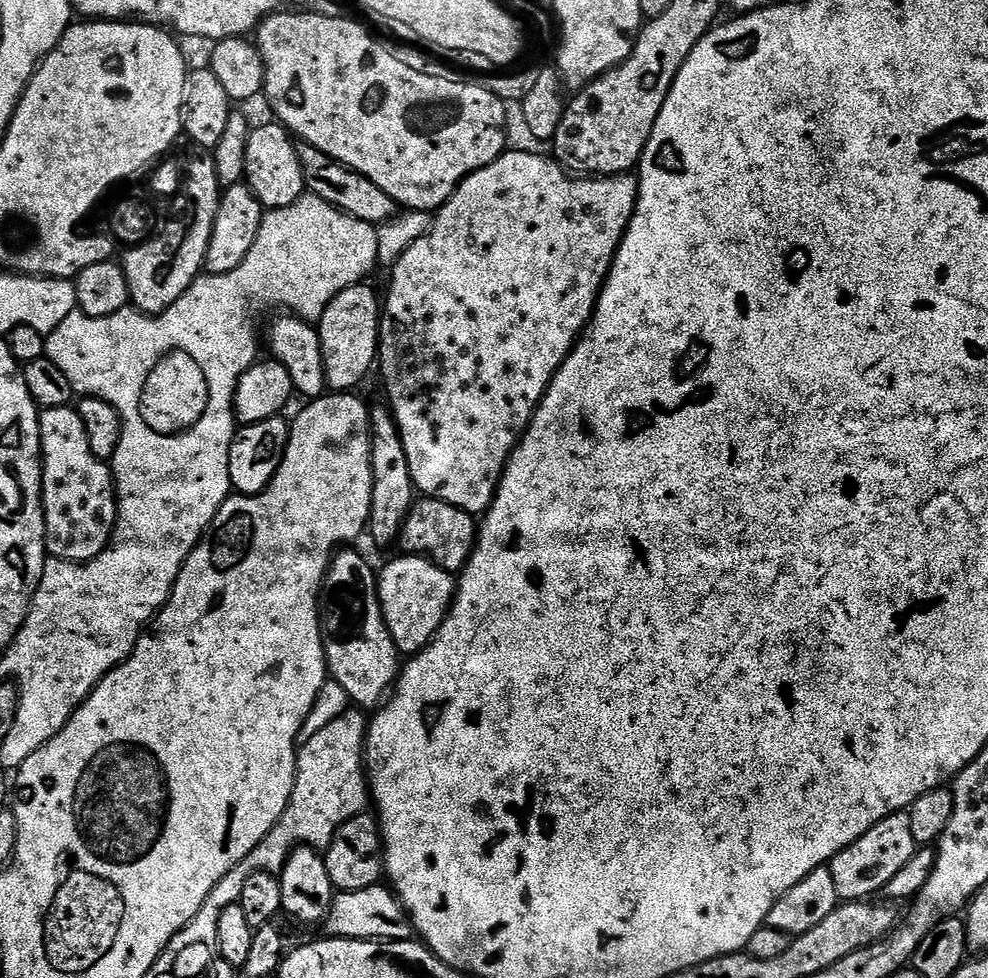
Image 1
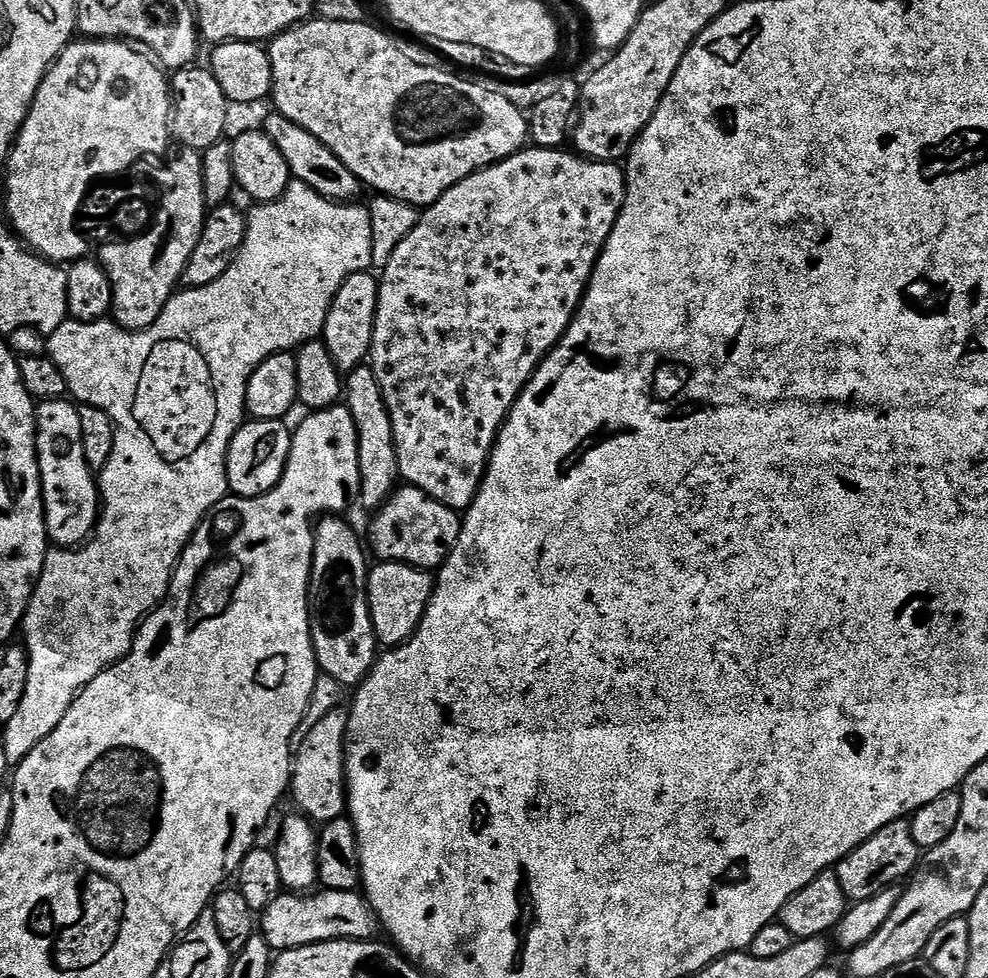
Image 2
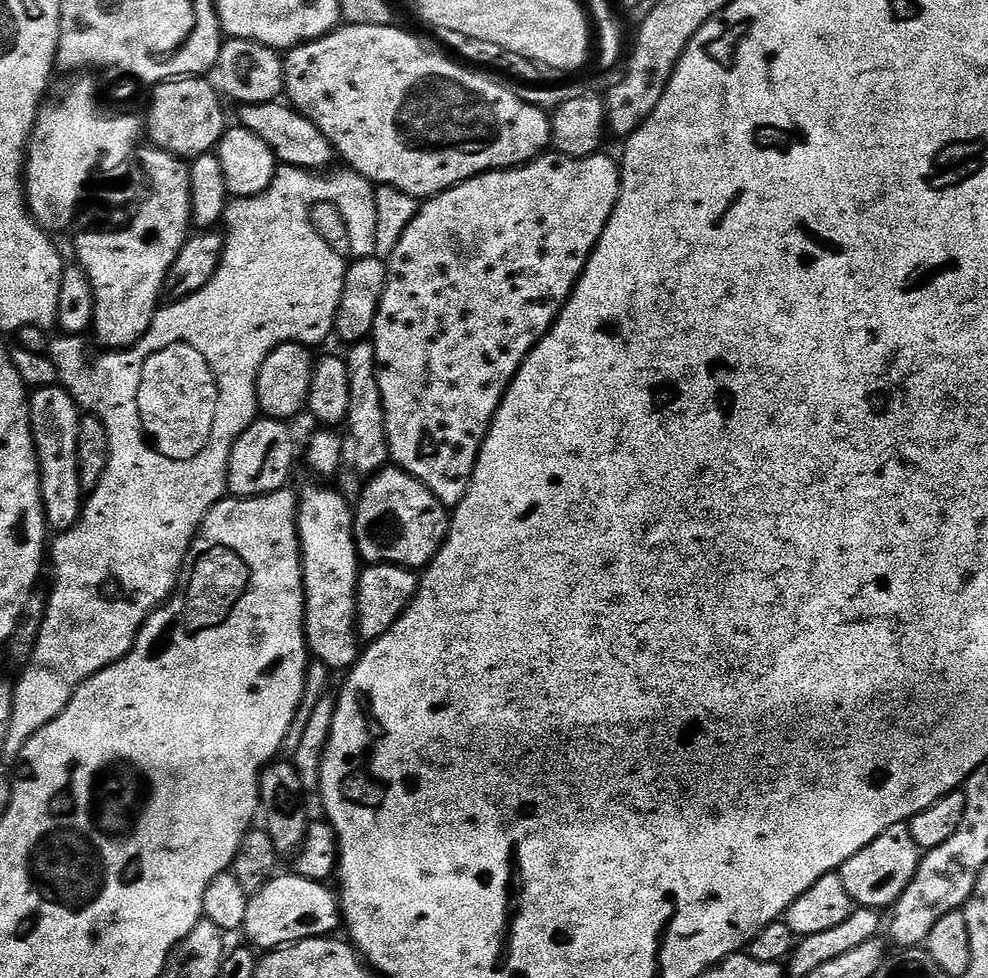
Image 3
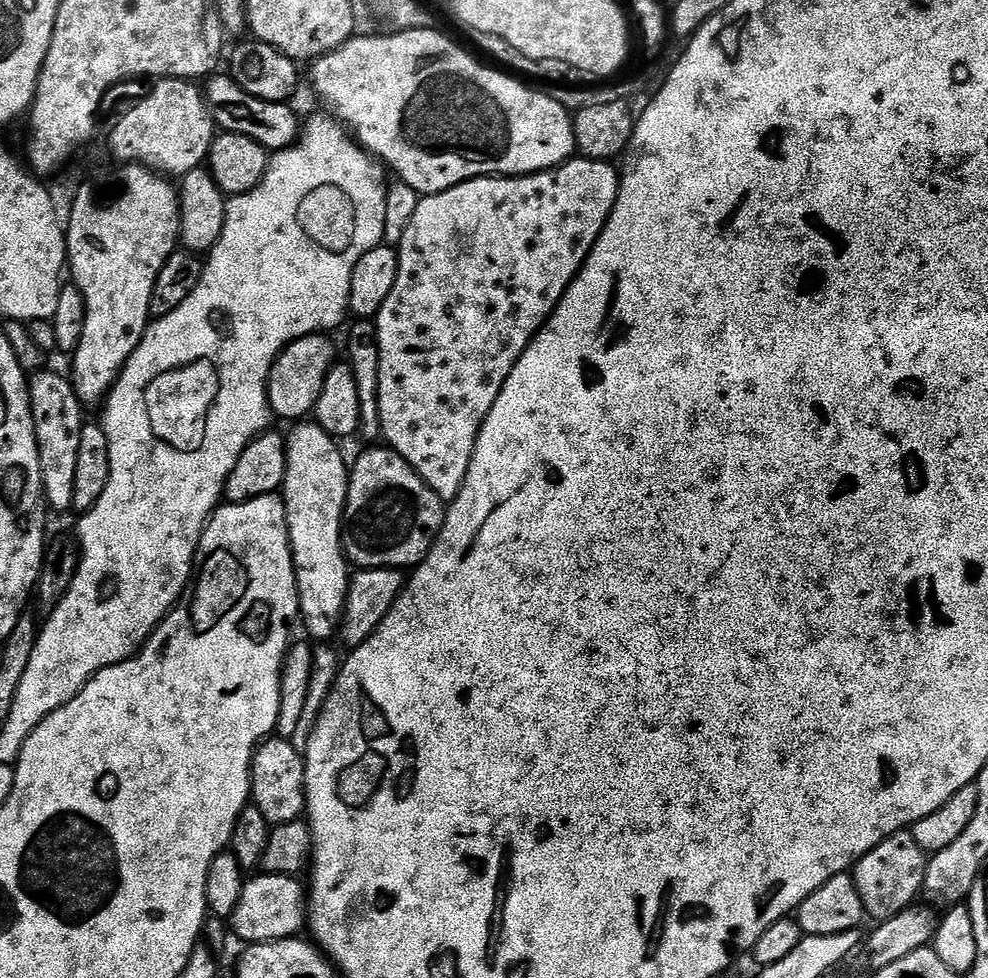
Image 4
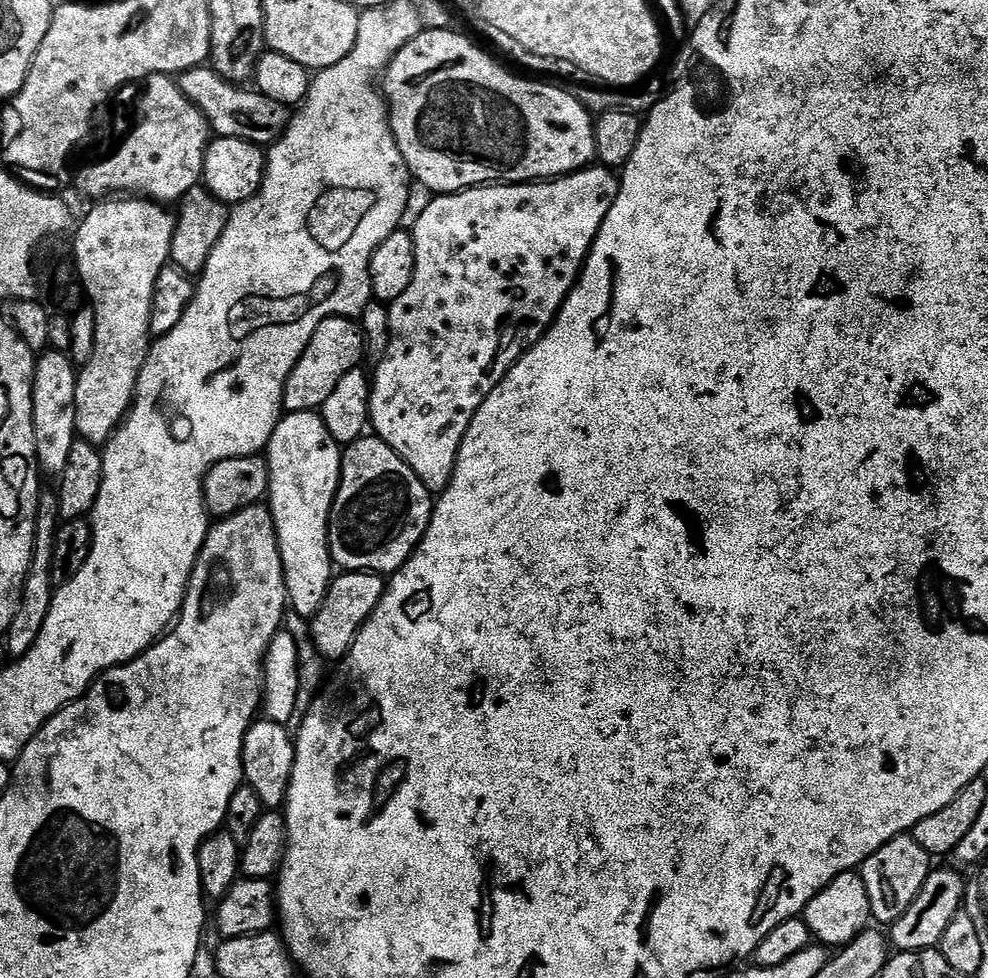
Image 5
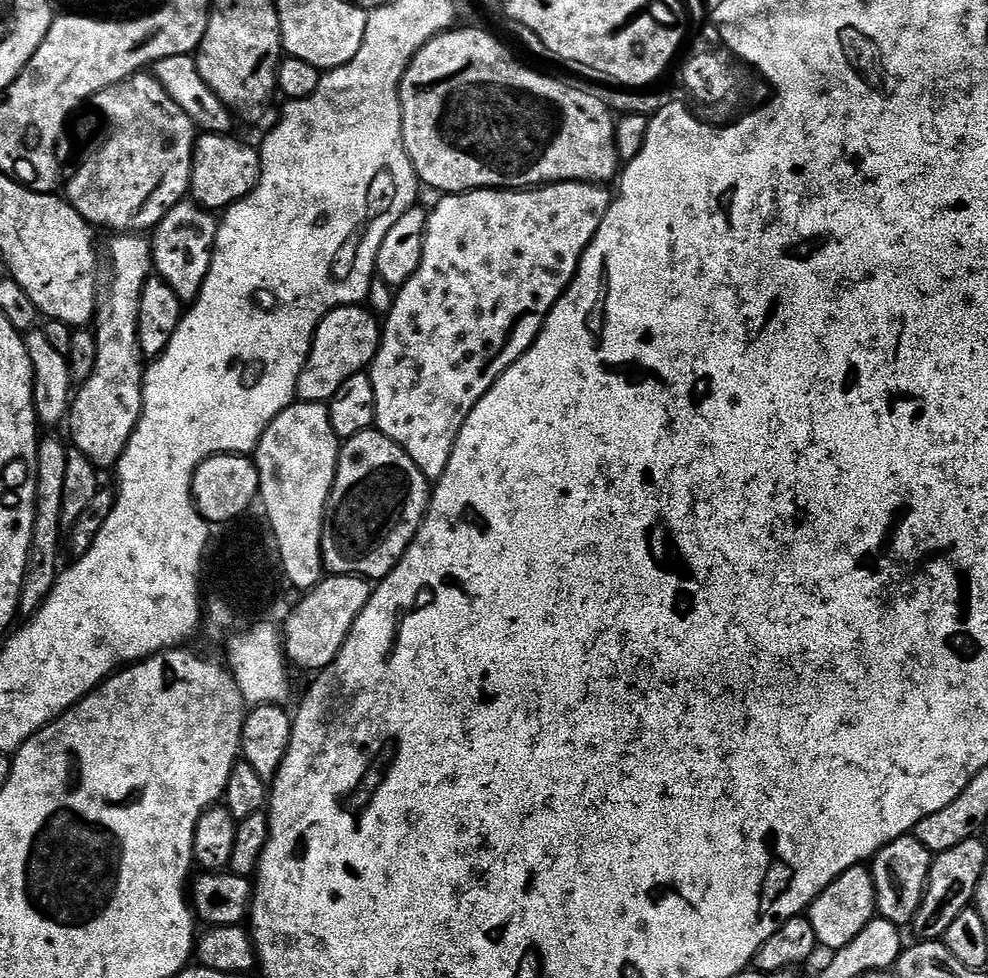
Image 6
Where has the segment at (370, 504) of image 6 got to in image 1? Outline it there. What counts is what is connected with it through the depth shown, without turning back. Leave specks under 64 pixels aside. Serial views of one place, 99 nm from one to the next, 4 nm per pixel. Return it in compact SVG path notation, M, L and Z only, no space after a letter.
M420 498L413 503L410 514L402 526L398 548L404 554L427 556L442 570L459 574L468 565L472 549L476 547L477 535L477 517L458 510L458 506L450 506L441 500Z

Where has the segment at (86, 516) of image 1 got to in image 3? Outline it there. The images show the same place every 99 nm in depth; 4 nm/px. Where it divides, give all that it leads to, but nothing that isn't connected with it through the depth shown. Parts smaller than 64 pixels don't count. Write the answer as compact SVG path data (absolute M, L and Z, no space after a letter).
M60 384L37 388L28 401L28 417L32 423L32 440L40 459L40 497L44 500L44 518L49 529L59 534L68 532L80 520L86 493L80 484L78 466L78 430L82 410L75 398Z

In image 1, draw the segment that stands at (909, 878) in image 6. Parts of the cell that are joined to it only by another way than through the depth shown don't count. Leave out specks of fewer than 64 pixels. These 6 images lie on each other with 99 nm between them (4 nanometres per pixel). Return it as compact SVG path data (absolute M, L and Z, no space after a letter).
M907 810L895 812L882 822L878 822L862 838L858 838L846 850L842 850L827 865L830 875L834 877L834 890L838 890L841 901L864 902L879 893L914 858L918 845L914 838L914 830L910 826L910 814Z

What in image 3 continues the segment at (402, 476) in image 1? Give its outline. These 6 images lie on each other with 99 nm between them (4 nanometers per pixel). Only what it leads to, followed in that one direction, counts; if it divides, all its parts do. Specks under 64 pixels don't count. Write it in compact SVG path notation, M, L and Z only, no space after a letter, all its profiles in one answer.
M371 339L359 340L347 349L348 373L350 374L350 410L346 421L347 439L350 441L350 460L356 463L364 478L371 478L389 467L392 455L386 438L386 410L382 406L382 390L376 373L376 346Z

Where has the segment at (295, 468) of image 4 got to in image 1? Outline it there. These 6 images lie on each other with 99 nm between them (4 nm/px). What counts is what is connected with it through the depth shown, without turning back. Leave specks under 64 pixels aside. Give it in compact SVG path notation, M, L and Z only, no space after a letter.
M352 550L337 551L324 575L319 598L320 633L331 679L340 683L341 690L352 699L353 705L369 710L375 709L393 691L402 657L384 621L377 573L374 568L372 572L371 566L358 553L348 551Z

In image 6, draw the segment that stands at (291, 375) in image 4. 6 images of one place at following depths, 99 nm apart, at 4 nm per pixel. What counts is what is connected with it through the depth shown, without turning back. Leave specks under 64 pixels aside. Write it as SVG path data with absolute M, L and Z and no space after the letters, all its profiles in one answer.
M347 304L326 314L316 328L308 361L298 378L297 397L305 404L323 404L332 400L346 378L354 378L354 374L371 365L380 349L381 331L381 321L367 307L359 304Z

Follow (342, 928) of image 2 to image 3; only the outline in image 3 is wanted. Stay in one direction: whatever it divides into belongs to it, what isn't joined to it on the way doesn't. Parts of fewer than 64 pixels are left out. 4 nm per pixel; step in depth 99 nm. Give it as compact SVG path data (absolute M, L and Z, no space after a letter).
M277 874L268 880L266 886L262 890L258 890L258 894L248 897L248 905L246 906L246 922L242 929L242 936L245 936L247 943L256 950L271 950L273 948L286 948L290 944L297 944L303 940L309 940L315 936L331 937L332 932L342 924L340 914L340 902L335 891L328 889L327 883L311 880L310 878L302 878L295 874L283 876Z

